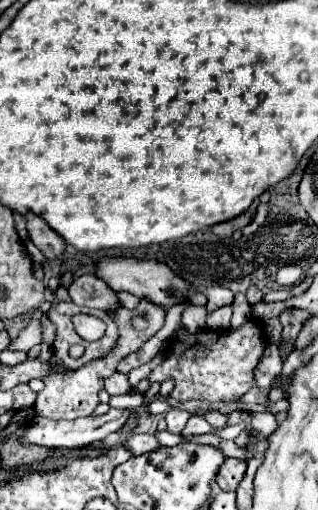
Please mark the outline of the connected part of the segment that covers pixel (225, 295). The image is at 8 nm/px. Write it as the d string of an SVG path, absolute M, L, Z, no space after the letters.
M214 285L214 287L198 287L198 291L206 293L208 313L214 311L214 309L224 307L224 305L230 305L230 301L234 299L234 293L230 289L224 289L224 287L218 287L218 285Z

